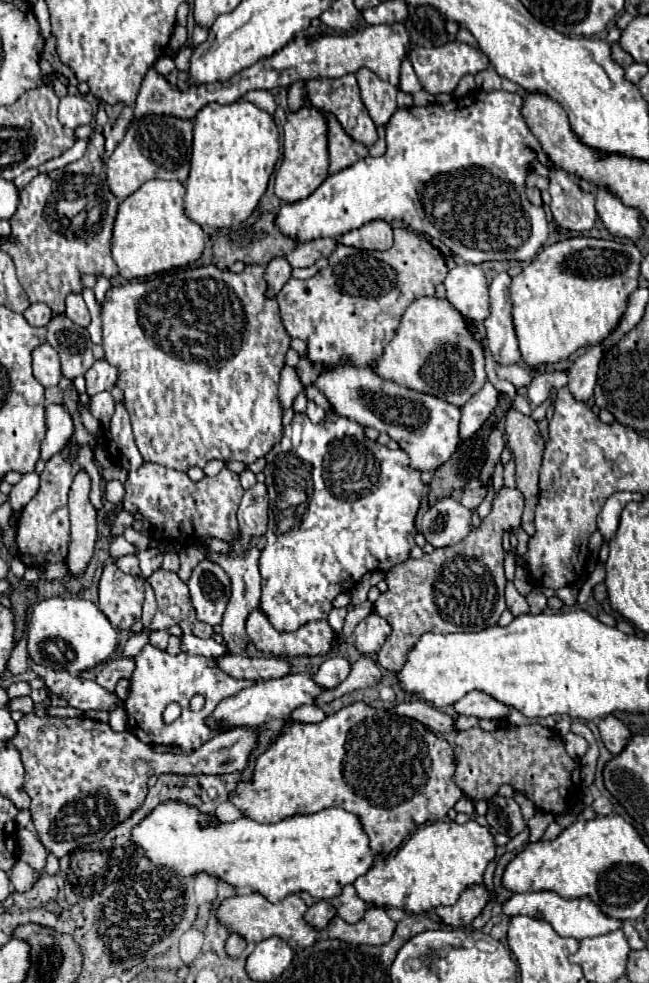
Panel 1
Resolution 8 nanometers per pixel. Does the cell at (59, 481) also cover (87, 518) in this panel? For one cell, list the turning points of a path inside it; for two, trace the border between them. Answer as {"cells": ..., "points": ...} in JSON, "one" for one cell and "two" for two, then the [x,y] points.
{"cells":"two","points":[[66,562],[70,548],[69,490],[75,476],[81,470],[87,472],[90,476],[90,501],[97,509]]}

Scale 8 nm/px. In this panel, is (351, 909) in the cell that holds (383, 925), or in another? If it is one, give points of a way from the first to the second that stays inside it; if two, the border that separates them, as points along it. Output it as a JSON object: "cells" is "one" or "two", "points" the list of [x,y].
{"cells":"two","points":[[336,915],[343,918],[345,922],[354,924],[363,919],[368,908]]}

